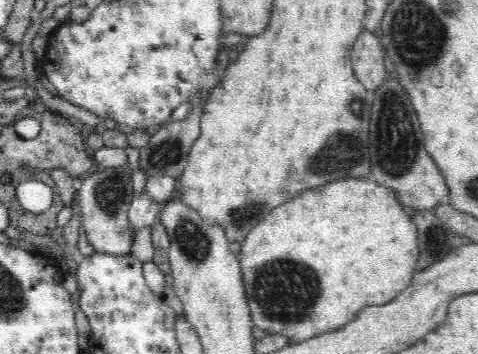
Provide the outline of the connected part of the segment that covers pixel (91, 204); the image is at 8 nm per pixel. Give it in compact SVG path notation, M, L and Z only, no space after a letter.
M128 163L124 166L96 167L82 176L83 183L76 198L81 208L81 228L98 253L128 255L132 248L135 236L130 229L128 214L135 193L127 168Z

